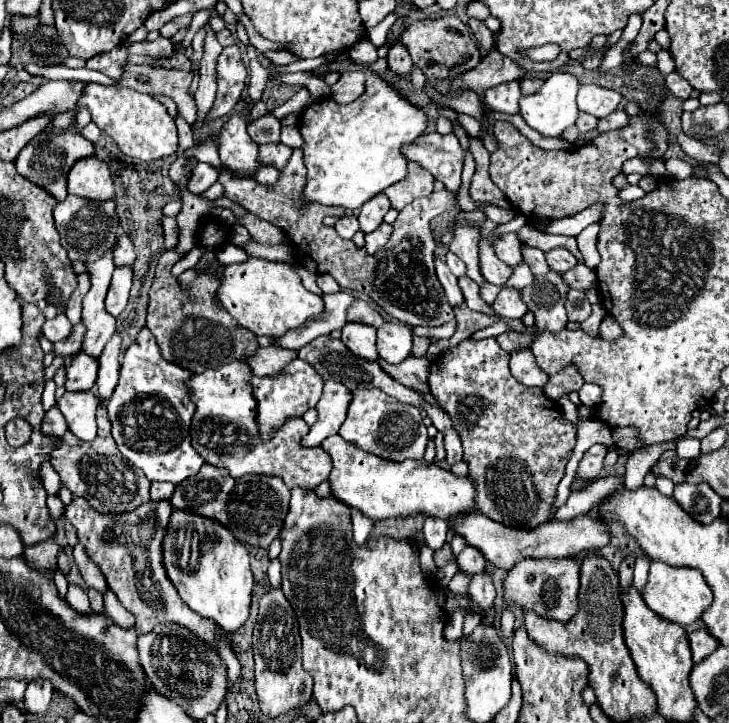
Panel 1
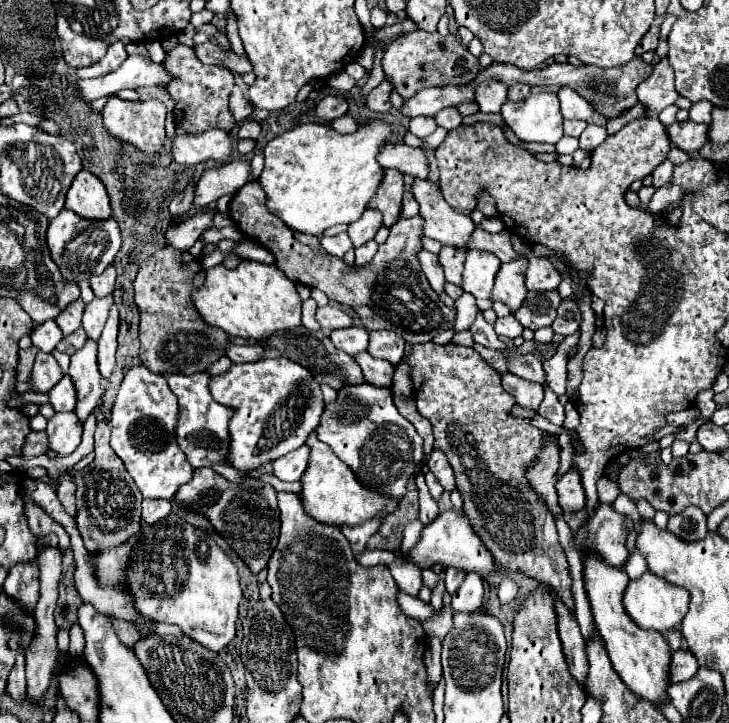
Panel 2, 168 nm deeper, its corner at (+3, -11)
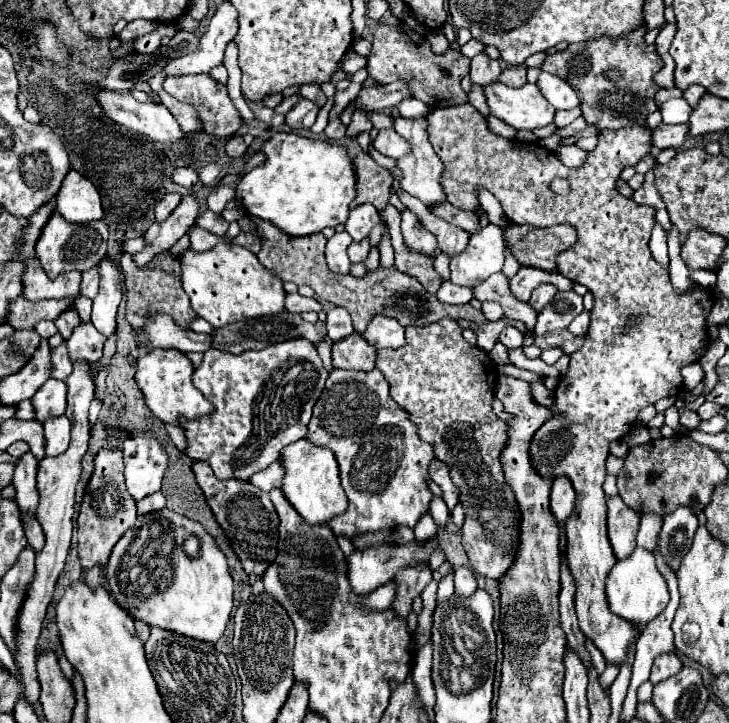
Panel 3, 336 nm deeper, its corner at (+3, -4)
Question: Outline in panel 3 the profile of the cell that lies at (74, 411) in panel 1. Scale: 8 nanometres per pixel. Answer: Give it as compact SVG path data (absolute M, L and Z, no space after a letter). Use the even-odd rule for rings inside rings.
M54 416L44 422L46 456L62 454L70 444L70 420L66 416Z

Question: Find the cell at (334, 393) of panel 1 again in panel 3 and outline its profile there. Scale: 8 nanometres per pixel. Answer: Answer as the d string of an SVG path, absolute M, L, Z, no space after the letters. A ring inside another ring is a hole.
M276 460L276 464L270 464L268 468L256 472L256 474L250 478L250 482L256 484L260 490L270 492L272 488L280 488L282 478L284 478L284 466L280 464L280 460Z

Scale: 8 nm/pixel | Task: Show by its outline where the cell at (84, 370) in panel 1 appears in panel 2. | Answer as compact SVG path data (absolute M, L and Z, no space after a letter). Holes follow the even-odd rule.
M64 375L64 379L60 379L56 387L52 387L52 391L48 393L48 403L54 411L72 411L72 407L76 405L76 389L72 387L68 375Z

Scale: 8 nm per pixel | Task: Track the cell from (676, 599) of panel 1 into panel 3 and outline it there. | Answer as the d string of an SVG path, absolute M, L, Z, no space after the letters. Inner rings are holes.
M638 546L628 558L618 560L606 580L606 598L614 614L630 622L636 622L638 626L646 626L660 612L664 612L664 608L670 602L670 590L668 590L666 578L656 568L654 554Z

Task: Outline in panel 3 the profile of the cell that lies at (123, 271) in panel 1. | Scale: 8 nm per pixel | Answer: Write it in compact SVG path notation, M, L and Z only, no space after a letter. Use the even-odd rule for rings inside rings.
M82 322L80 326L76 326L72 336L68 338L68 352L72 362L76 360L96 362L102 356L104 340L106 338L94 328L92 322Z

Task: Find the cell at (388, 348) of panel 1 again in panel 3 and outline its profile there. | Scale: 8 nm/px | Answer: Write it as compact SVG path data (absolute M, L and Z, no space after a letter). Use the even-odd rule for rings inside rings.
M382 314L372 318L372 322L368 324L362 336L374 348L400 348L404 346L404 340L406 340L404 328L394 318L388 318Z

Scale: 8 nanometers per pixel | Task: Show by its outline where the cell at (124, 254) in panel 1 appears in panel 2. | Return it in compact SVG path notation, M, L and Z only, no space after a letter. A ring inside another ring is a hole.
M108 267L102 275L96 275L90 279L90 287L96 297L106 297L114 291L114 281L116 281L116 269Z

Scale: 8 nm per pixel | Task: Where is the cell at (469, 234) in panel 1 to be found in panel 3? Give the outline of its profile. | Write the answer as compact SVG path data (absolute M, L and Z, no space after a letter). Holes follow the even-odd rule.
M400 116L400 118L396 118L396 122L394 122L394 130L396 130L402 138L406 138L406 142L408 142L410 148L412 148L412 152L410 152L408 156L404 156L404 158L398 160L398 168L400 168L402 174L404 174L400 186L402 186L408 194L412 194L412 196L416 196L420 202L424 202L428 208L434 208L436 204L448 202L448 200L446 200L446 192L444 192L444 188L442 188L442 184L440 184L440 176L442 176L442 172L444 172L444 164L442 164L442 160L438 160L438 154L432 150L430 142L428 142L426 120L424 120L424 118L420 118L420 120L406 120L406 118Z

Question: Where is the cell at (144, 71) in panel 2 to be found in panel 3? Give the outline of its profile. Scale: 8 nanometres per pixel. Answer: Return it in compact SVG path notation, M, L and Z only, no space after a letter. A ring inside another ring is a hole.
M224 2L210 20L208 32L202 36L196 52L170 60L164 66L166 76L184 76L210 72L224 60L226 44L238 32L238 12L230 2Z

